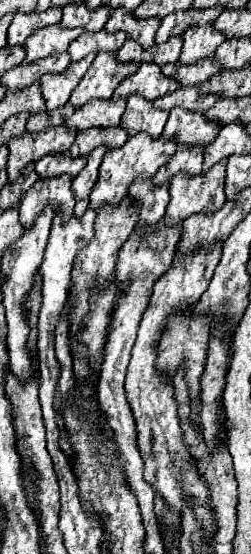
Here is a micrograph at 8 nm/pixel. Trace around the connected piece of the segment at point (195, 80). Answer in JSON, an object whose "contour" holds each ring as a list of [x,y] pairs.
{"contour":[[[209,59],[207,63],[197,63],[191,67],[183,67],[181,63],[163,65],[161,71],[165,77],[173,75],[181,83],[181,87],[199,87],[201,83],[205,83],[207,79],[217,75],[219,67],[215,67],[215,63],[211,63],[211,59]]]}

